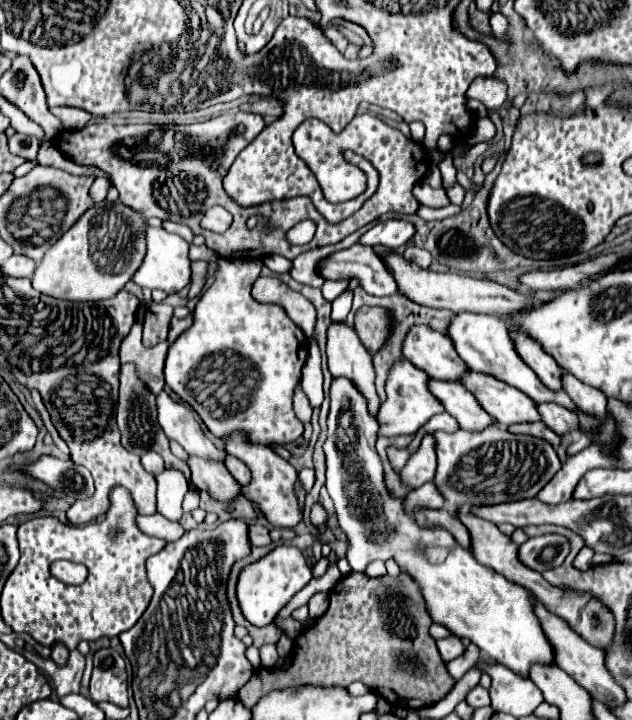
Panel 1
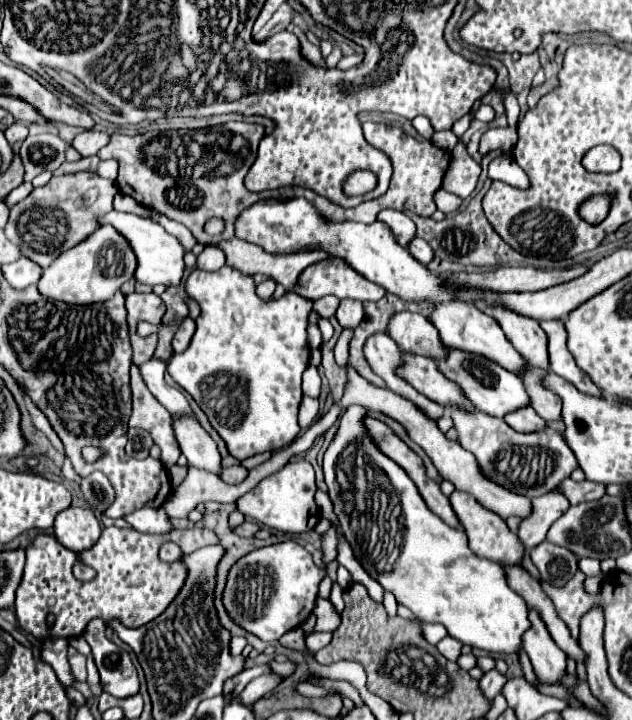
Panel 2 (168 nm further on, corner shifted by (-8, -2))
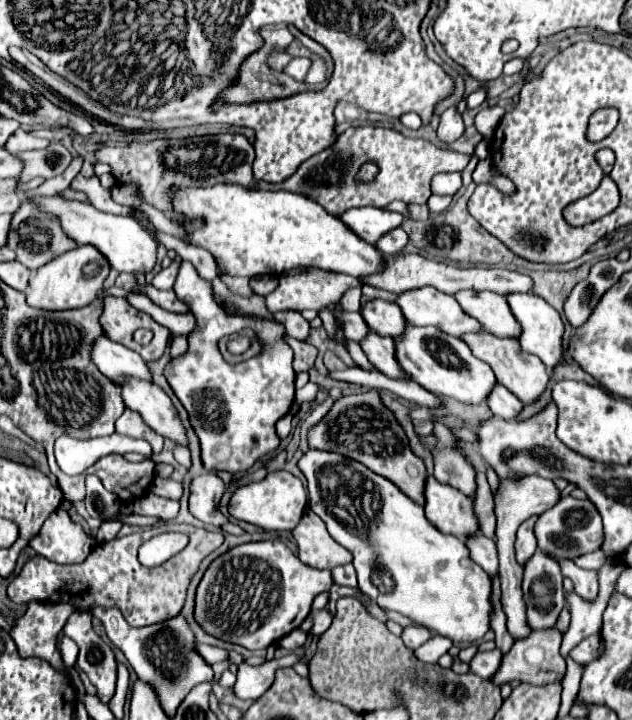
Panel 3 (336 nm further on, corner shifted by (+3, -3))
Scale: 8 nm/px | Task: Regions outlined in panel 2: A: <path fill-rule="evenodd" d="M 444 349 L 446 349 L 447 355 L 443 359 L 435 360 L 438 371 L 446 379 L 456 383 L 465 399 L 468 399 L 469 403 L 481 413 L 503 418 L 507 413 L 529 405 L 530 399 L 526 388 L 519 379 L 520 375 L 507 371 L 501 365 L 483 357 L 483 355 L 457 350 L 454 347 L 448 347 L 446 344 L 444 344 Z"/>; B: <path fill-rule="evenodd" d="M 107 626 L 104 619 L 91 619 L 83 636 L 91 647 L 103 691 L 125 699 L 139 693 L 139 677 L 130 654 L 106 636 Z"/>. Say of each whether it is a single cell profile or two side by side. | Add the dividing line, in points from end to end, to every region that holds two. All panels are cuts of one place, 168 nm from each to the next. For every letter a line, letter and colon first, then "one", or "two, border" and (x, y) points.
A: one
B: one

